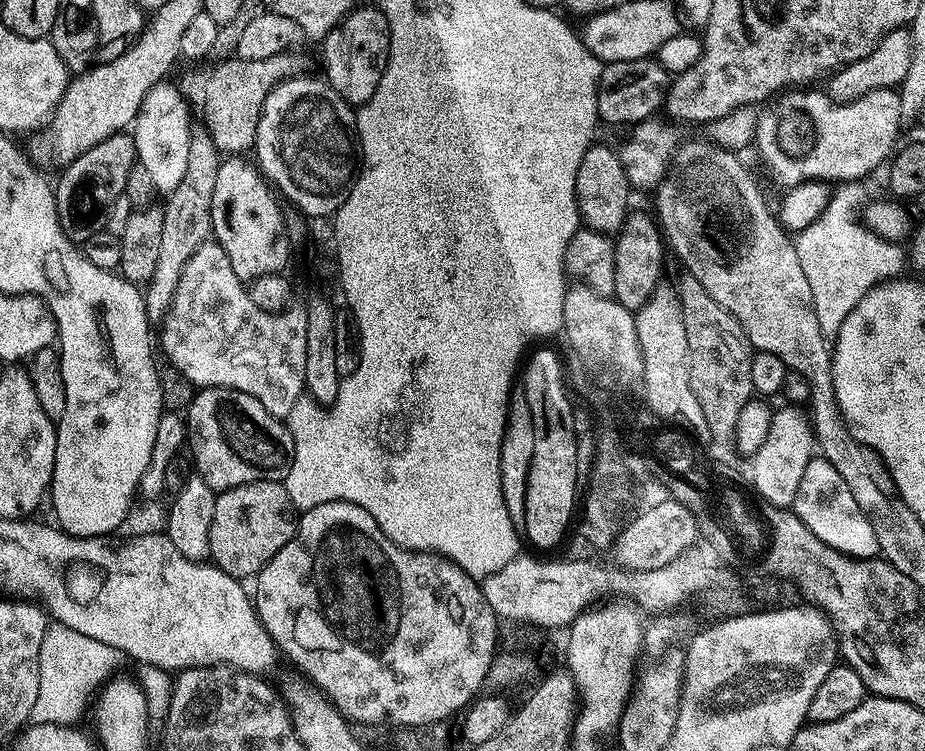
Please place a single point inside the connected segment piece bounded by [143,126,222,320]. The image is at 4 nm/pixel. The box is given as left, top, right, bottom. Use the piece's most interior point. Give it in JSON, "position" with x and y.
{"position":[187,220]}

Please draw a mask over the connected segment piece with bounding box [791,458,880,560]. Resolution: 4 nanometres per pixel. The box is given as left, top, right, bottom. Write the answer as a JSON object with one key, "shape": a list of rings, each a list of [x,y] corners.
{"shape":[[[813,458],[802,474],[802,482],[798,482],[798,494],[794,498],[791,511],[796,517],[826,546],[844,552],[847,556],[855,556],[858,560],[870,560],[880,556],[878,538],[874,538],[874,526],[862,514],[858,502],[854,502],[854,494],[850,494],[850,486],[842,479],[842,474],[834,470],[822,458]]]}

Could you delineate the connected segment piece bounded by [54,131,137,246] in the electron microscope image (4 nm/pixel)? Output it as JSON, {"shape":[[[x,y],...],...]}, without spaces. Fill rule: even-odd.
{"shape":[[[127,131],[115,132],[110,138],[98,142],[98,146],[90,146],[74,163],[67,165],[60,176],[60,181],[55,181],[54,191],[56,193],[56,209],[58,210],[58,222],[69,240],[77,246],[82,246],[90,234],[98,234],[105,231],[108,215],[118,202],[118,198],[124,195],[126,190],[126,178],[131,166],[137,161],[136,143]]]}

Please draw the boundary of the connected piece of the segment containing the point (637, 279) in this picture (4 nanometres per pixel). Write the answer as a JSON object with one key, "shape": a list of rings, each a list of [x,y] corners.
{"shape":[[[629,211],[624,225],[614,236],[614,290],[612,296],[622,306],[638,309],[652,296],[661,281],[660,270],[664,262],[666,241],[657,217],[651,211]]]}

